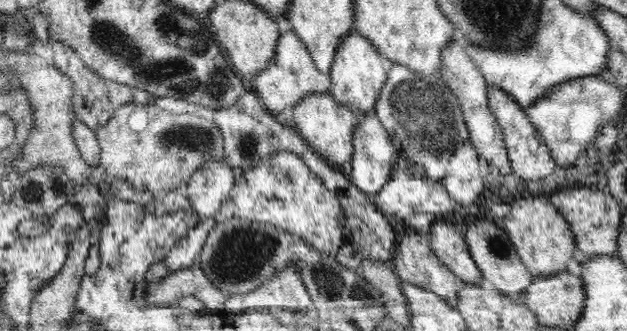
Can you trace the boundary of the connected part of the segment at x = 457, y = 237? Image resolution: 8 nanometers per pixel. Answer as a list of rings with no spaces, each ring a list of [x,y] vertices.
[[[439,222],[431,228],[431,250],[439,256],[443,264],[449,266],[449,270],[469,285],[479,285],[483,282],[483,273],[477,267],[477,263],[471,257],[465,234],[453,226]]]

